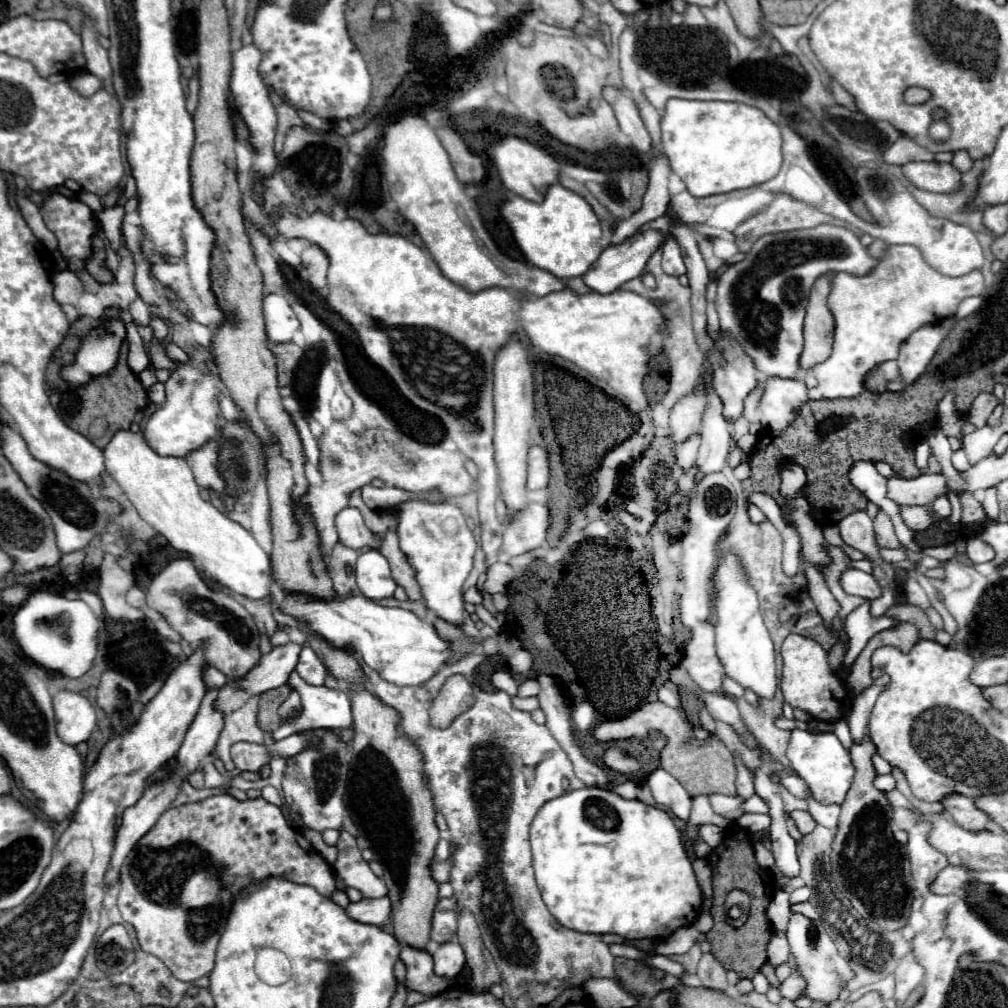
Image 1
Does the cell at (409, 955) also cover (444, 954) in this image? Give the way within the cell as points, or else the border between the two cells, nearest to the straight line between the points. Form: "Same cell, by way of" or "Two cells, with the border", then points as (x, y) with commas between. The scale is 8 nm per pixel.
Two cells, with the border (432, 951), (434, 959), (434, 972), (439, 977), (444, 977), (445, 979), (448, 979), (452, 982)

